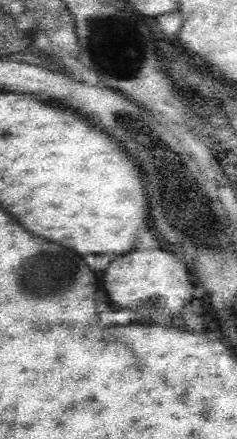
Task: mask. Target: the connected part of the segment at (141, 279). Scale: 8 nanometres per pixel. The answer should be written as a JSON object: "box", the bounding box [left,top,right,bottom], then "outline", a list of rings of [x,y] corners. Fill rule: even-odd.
{"box":[104,249,194,323],"outline":[[[152,249],[152,251],[130,251],[126,255],[116,257],[110,267],[104,271],[104,291],[110,297],[110,301],[114,301],[118,307],[128,307],[134,309],[142,319],[148,319],[150,323],[150,315],[152,313],[164,313],[166,317],[180,313],[194,295],[194,279],[192,279],[192,271],[190,267],[186,267],[182,261],[178,261],[172,253],[168,251],[160,251],[160,249]]]}

